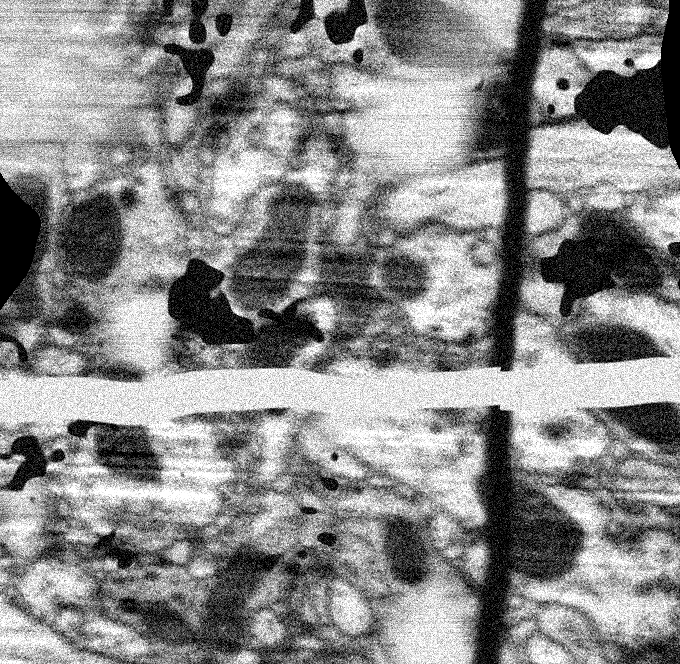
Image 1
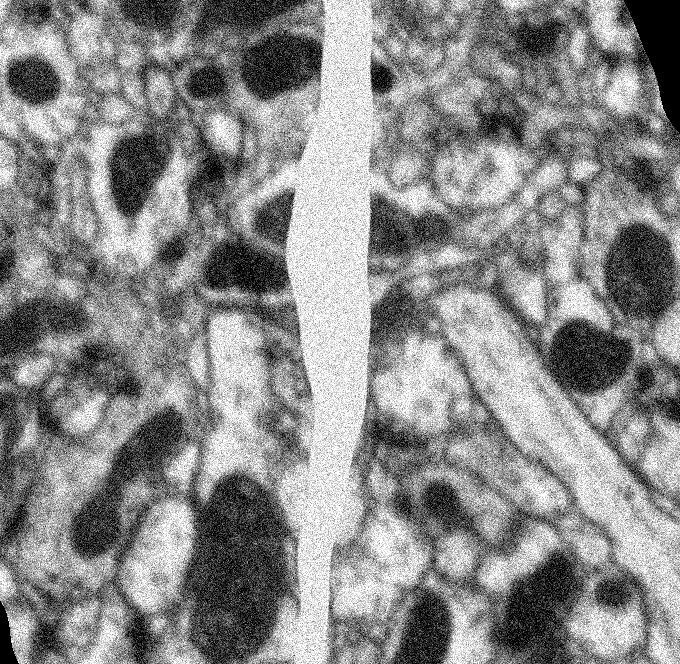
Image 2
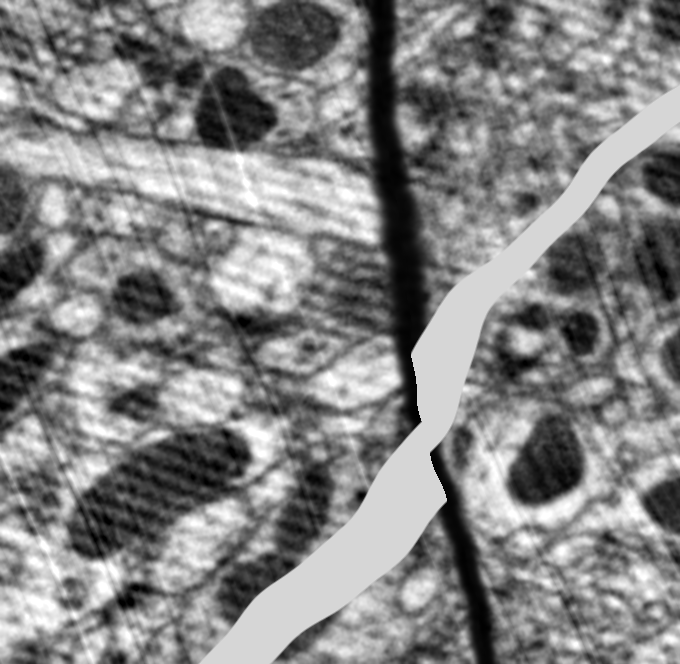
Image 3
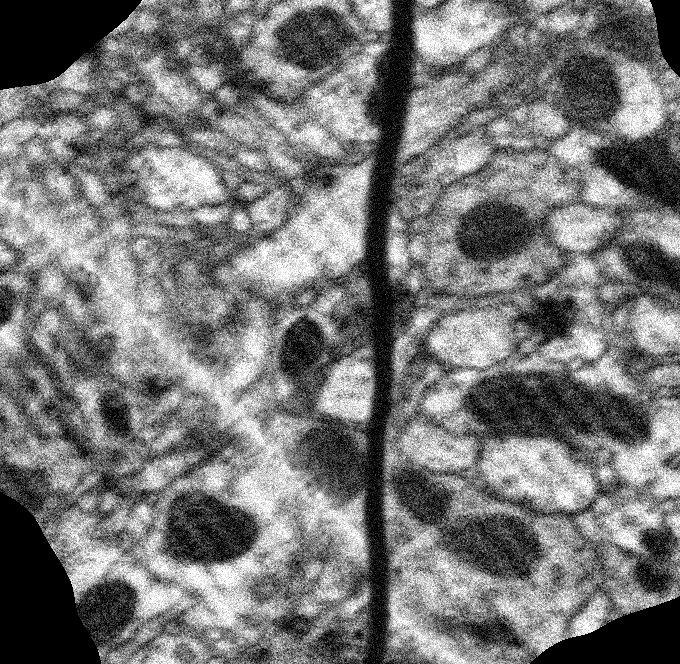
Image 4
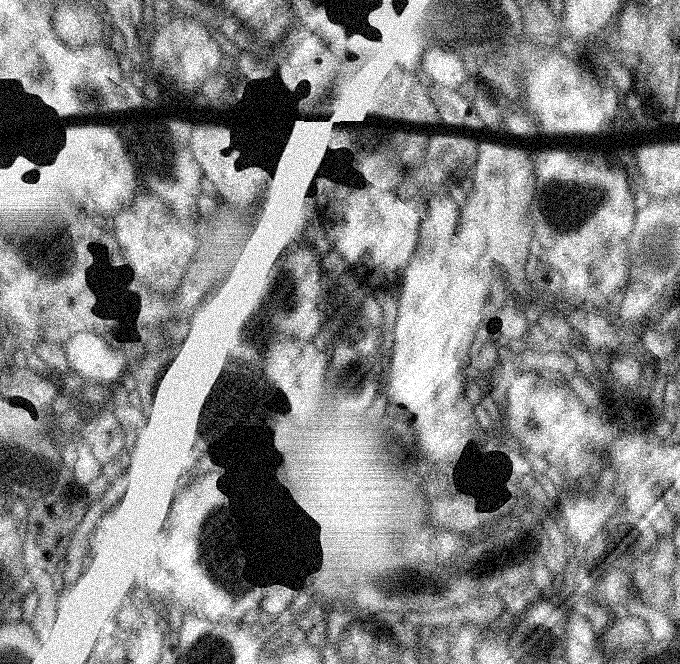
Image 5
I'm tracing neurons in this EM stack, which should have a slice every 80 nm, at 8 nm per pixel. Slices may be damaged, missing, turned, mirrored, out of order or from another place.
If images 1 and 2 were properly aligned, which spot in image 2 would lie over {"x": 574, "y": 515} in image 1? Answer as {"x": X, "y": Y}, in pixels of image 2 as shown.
{"x": 276, "y": 632}

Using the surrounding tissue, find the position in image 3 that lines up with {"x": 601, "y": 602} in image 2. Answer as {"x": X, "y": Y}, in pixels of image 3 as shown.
{"x": 2, "y": 222}

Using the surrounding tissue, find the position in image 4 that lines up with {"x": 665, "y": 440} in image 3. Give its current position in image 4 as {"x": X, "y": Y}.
{"x": 80, "y": 553}

